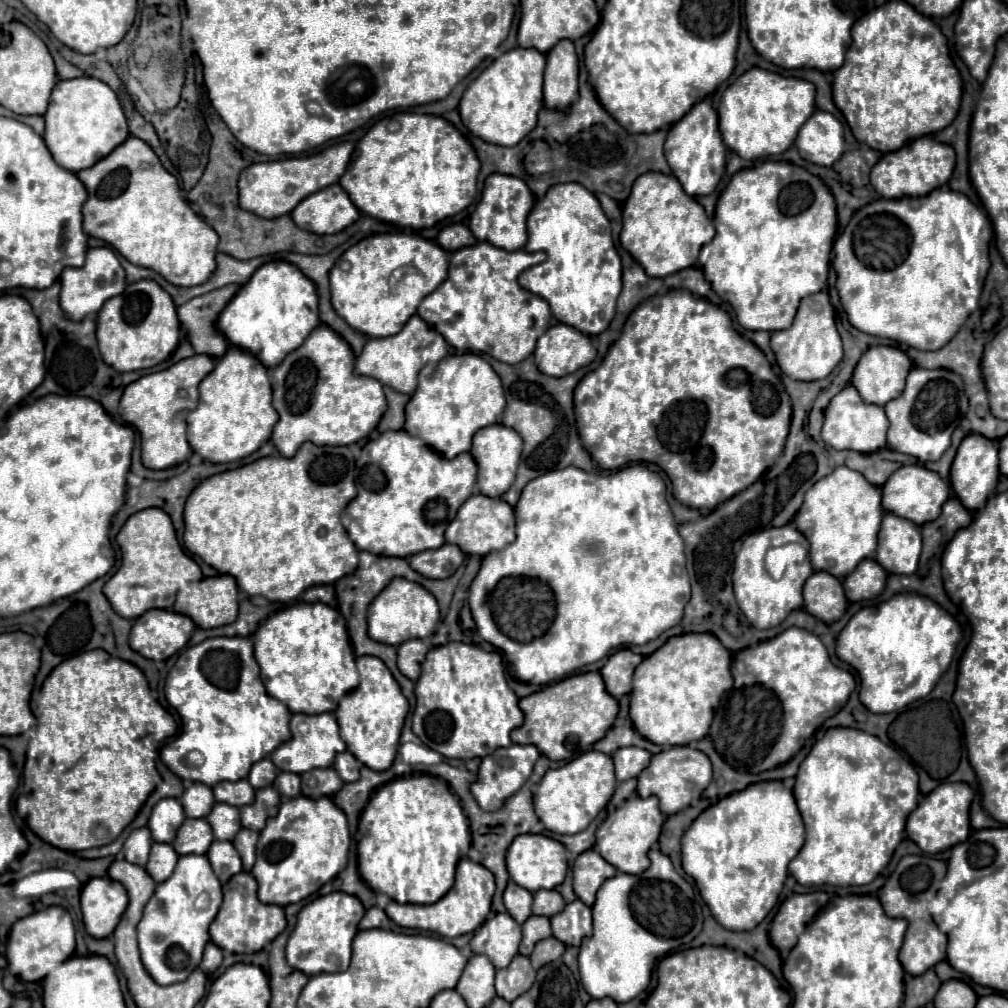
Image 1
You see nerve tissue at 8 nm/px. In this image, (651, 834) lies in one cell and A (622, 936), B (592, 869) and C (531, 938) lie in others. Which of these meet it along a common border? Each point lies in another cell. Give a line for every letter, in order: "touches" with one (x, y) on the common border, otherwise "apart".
A: touches (643, 870)
B: touches (605, 859)
C: apart

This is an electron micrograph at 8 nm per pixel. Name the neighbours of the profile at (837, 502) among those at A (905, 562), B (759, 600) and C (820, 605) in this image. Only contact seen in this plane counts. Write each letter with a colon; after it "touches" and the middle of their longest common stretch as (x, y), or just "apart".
A: touches (877, 534)
B: touches (800, 531)
C: touches (829, 573)

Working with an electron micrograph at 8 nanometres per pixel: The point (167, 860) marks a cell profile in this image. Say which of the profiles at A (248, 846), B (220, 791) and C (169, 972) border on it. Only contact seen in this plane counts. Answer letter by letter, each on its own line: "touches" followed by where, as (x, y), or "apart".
A: apart
B: apart
C: touches (171, 872)

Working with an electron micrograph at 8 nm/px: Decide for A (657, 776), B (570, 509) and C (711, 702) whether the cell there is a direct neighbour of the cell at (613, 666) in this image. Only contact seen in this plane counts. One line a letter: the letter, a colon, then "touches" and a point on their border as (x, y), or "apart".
A: apart
B: touches (618, 649)
C: touches (633, 674)

